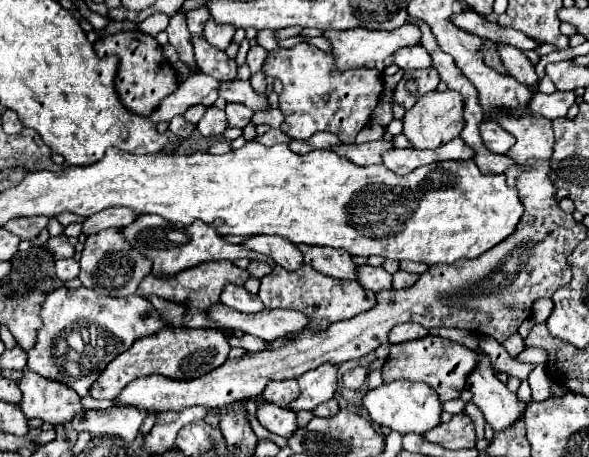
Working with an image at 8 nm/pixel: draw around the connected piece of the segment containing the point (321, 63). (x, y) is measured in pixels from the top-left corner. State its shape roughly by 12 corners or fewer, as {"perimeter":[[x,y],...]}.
{"perimeter":[[300,43],[262,67],[280,79],[282,131],[330,131],[354,143],[370,121],[382,73],[340,71]]}

